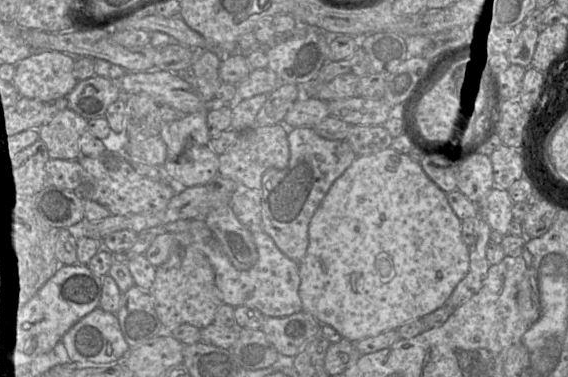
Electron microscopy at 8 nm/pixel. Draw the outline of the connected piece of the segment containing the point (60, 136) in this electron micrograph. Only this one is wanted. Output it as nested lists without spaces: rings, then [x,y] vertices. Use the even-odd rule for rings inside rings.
[[[67,108],[38,129],[39,140],[44,143],[50,159],[79,159],[82,154],[78,142],[87,126],[87,119]]]

